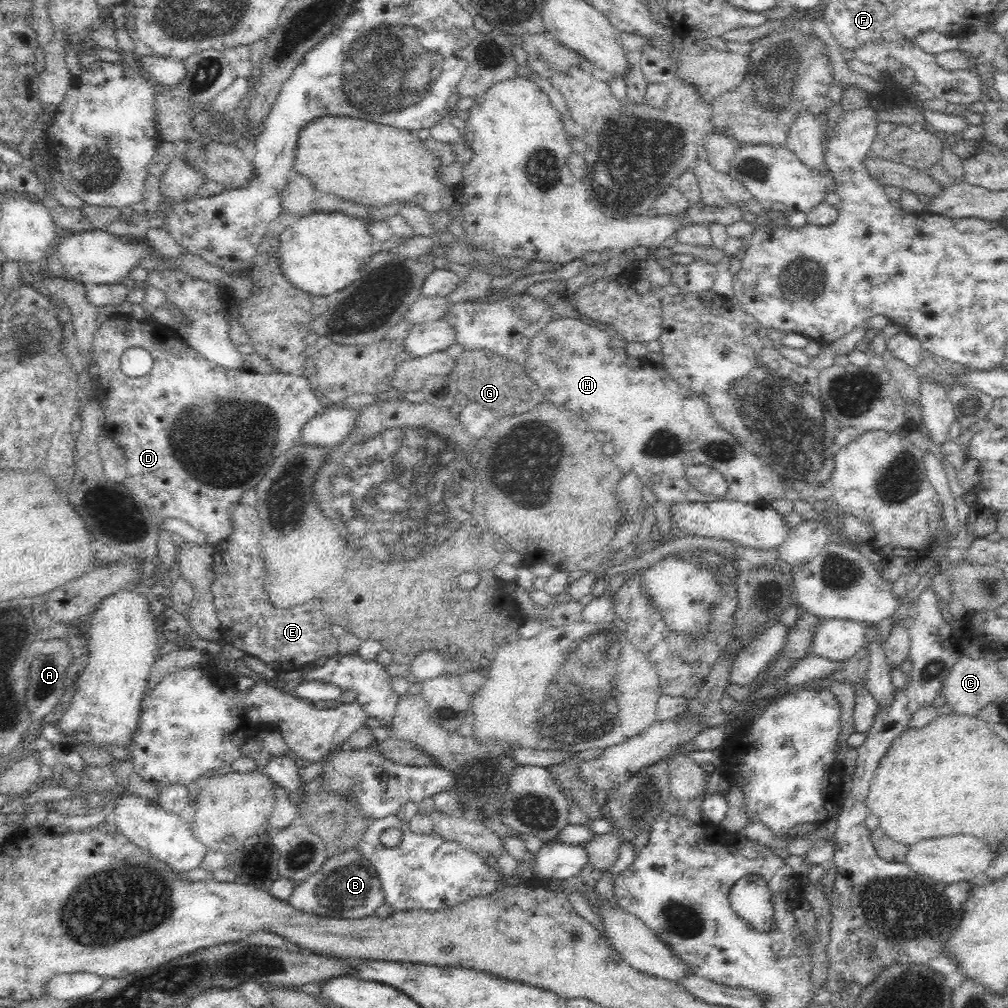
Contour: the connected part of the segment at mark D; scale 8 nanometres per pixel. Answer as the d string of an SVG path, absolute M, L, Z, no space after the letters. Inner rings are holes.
M114 315L111 318L103 319L99 327L94 330L92 348L92 363L98 365L99 372L98 386L94 396L96 397L95 402L100 405L104 416L103 432L118 443L118 446L122 448L127 458L127 477L123 480L122 484L132 490L142 502L145 502L148 510L159 520L179 518L187 522L187 524L192 525L192 528L200 530L200 532L206 532L206 536L208 536L206 544L210 546L214 546L215 543L217 544L230 532L229 507L234 505L235 502L238 502L243 492L253 490L256 484L264 478L266 470L272 466L273 462L278 458L278 455L290 450L295 445L302 426L304 426L312 416L316 416L316 414L324 410L324 407L320 405L320 401L318 401L316 395L312 392L310 375L302 377L278 372L262 374L249 369L244 371L228 370L202 357L197 350L194 350L176 334L176 330L160 325L158 322L152 320L140 321L132 316L124 315ZM134 347L146 349L153 359L150 372L148 372L146 376L135 379L128 378L128 376L123 373L120 361L124 351Z

